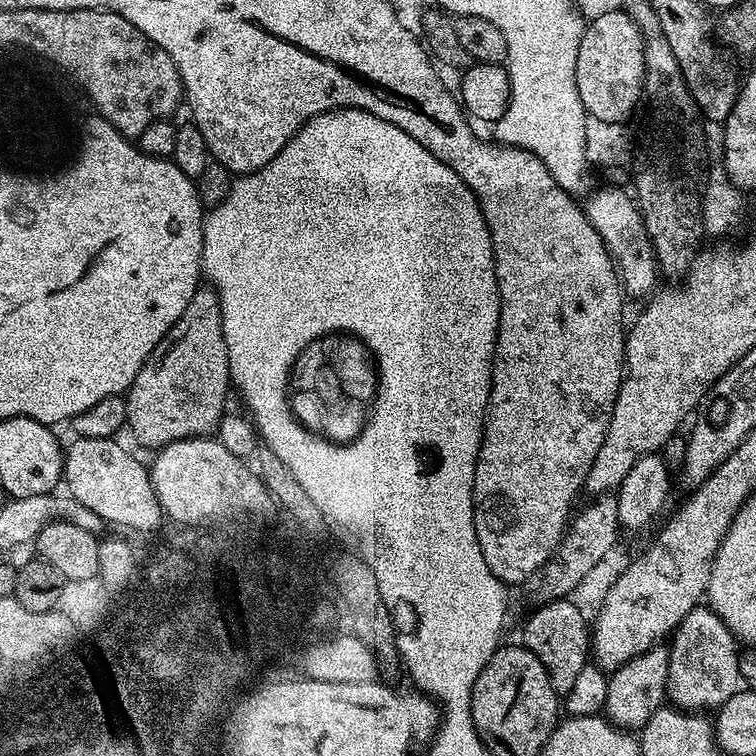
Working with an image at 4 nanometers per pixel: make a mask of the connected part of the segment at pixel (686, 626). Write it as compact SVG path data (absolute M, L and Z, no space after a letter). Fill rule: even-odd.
M708 606L692 608L670 637L667 699L681 710L719 709L742 688L742 656L735 648L738 641L717 612Z

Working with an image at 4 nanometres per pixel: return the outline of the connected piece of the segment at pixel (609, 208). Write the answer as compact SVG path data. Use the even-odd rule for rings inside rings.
M599 188L587 197L583 210L594 230L598 230L608 253L612 255L612 263L616 266L625 293L629 297L647 297L657 287L658 267L655 250L643 224L637 201L631 195L628 197L620 188Z

